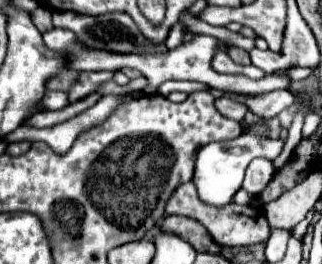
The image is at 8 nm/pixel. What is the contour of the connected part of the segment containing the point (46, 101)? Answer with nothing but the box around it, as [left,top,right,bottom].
[40,91,68,109]

